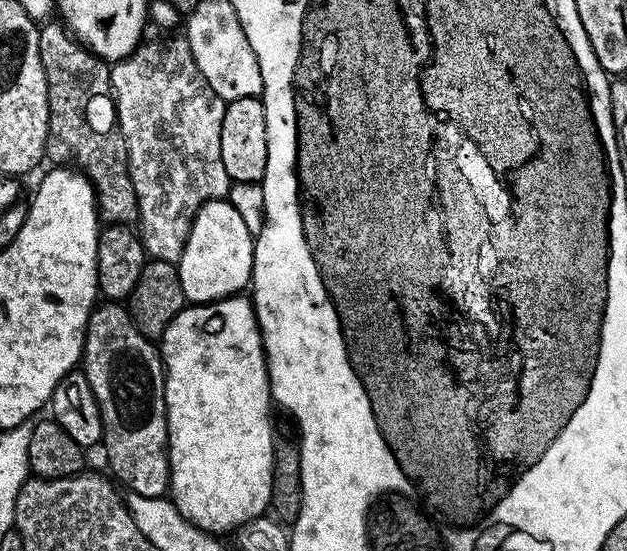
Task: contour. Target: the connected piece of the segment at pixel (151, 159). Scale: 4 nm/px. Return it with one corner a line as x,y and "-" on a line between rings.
160,35
157,41
145,40
136,46
136,49
129,57
123,61
117,61
111,66
112,71
112,88
111,96
116,96
116,117
120,120
118,124
118,132
124,138
124,146
128,152
128,170
130,171
130,179
134,183
134,191
138,199
138,232
140,239
144,243
145,254
149,258
157,261
179,262
182,251
188,242
188,232
192,226
192,221
196,217
197,211
207,201
219,201
227,198
230,188
230,182
226,175
226,167
222,163
222,119
224,118
223,101
215,91
210,87
210,83
206,83
206,79
202,75
202,71
198,71
198,63
194,63
194,51
190,51
190,43
187,36
172,37
176,35

